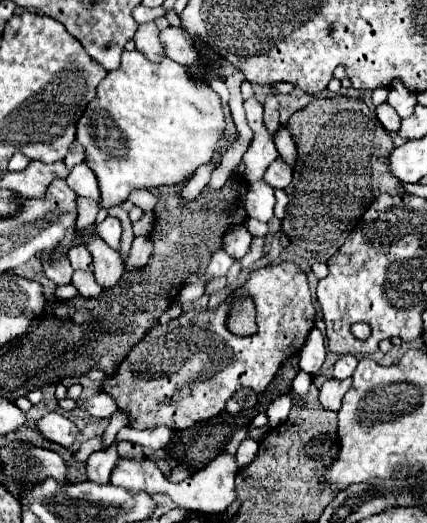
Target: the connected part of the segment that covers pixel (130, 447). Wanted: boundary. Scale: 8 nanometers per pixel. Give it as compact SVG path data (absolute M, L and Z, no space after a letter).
M119 442L119 458L137 460L137 462L147 460L147 456L145 456L145 454L141 454L141 446L131 444L131 442Z

